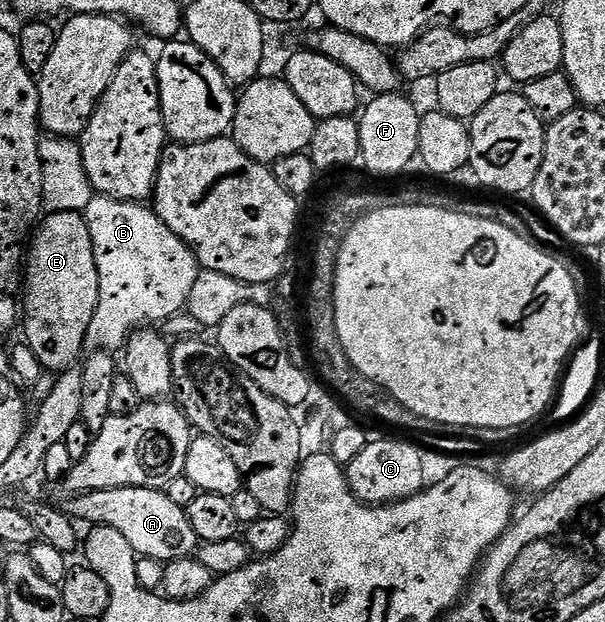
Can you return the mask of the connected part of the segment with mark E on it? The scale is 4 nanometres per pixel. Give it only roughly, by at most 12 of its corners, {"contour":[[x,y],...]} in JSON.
{"contour":[[82,213],[29,244],[25,340],[46,371],[84,351],[99,298]]}

